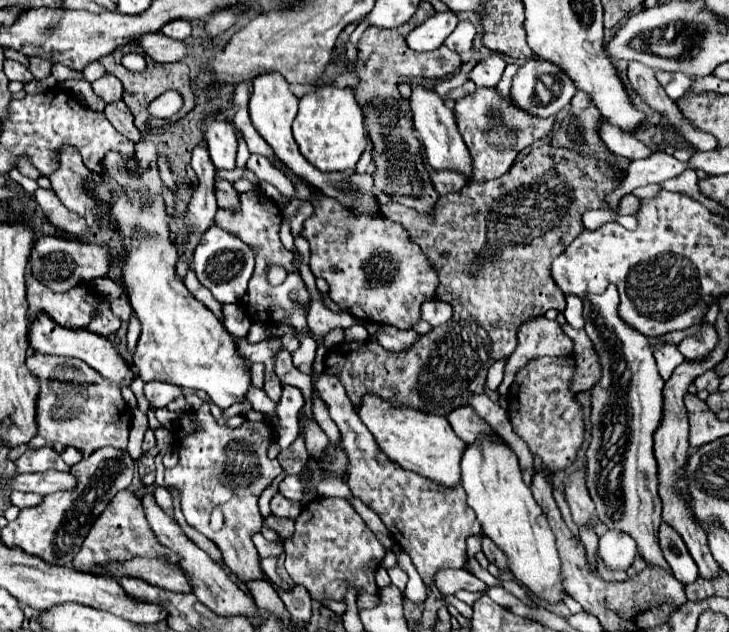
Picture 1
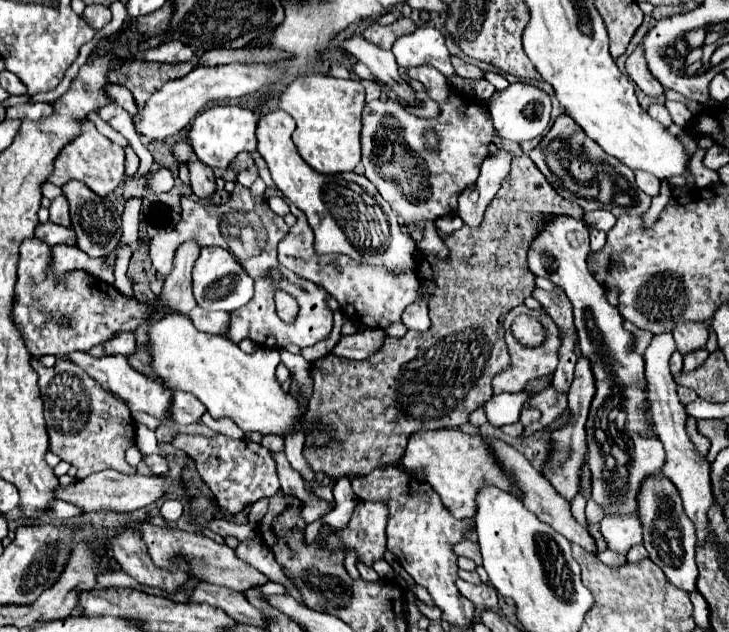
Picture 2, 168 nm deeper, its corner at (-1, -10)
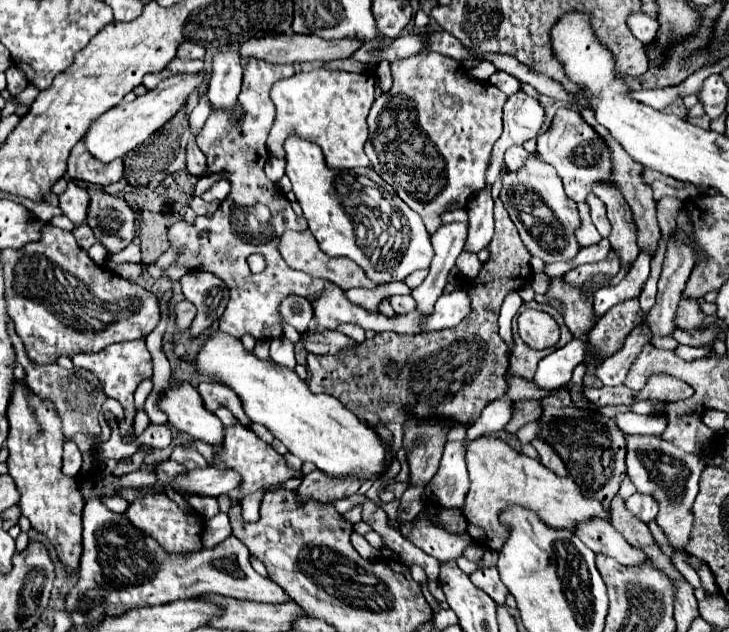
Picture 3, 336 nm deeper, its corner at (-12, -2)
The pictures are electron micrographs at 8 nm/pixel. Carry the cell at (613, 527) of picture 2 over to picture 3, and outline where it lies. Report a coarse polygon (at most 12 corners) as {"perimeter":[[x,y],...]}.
{"perimeter":[[646,494],[624,500],[626,508],[644,524],[658,514],[656,500]]}

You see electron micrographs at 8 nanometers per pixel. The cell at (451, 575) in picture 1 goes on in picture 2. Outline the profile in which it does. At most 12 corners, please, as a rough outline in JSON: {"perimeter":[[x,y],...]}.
{"perimeter":[[457,580],[459,592],[477,608],[495,608],[497,592],[489,584]]}

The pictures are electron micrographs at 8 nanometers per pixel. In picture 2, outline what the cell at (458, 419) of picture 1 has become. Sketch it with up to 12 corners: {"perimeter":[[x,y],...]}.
{"perimeter":[[485,438],[521,502],[569,542],[597,554],[569,502],[513,446]]}

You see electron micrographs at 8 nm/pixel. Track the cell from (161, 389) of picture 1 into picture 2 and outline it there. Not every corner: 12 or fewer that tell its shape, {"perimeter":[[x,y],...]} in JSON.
{"perimeter":[[175,392],[169,414],[175,424],[193,424],[205,406],[193,394]]}

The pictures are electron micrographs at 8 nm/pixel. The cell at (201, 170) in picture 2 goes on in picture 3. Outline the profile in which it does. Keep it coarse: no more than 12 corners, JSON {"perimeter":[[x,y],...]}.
{"perimeter":[[194,142],[186,146],[188,172],[202,178],[208,170],[206,156]]}

